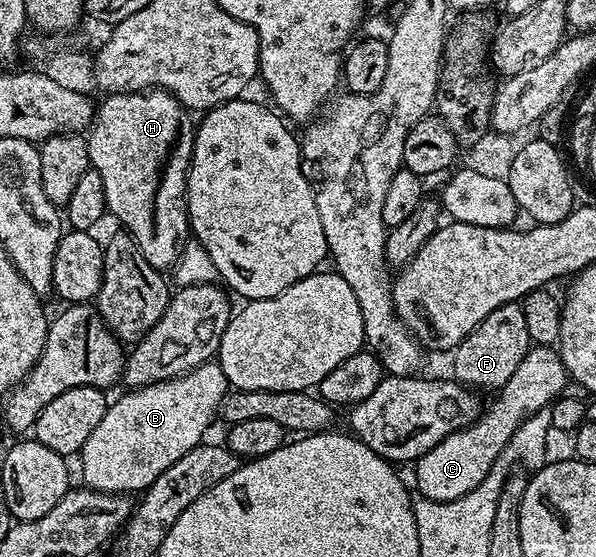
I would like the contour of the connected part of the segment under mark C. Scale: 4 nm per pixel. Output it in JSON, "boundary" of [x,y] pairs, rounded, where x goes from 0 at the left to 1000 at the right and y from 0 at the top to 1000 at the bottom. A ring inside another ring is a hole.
{"boundary":[[[901,619],[891,621],[886,634],[878,641],[866,666],[832,707],[832,716],[826,727],[814,729],[805,749],[795,761],[782,768],[758,776],[740,795],[723,804],[715,817],[703,822],[695,831],[698,842],[700,887],[720,894],[723,899],[752,901],[775,889],[785,887],[815,856],[831,831],[836,817],[847,806],[849,795],[861,785],[862,774],[888,749],[896,738],[918,732],[935,713],[941,711],[951,698],[956,679],[948,666],[948,655],[941,648],[938,632],[928,621]]]}

